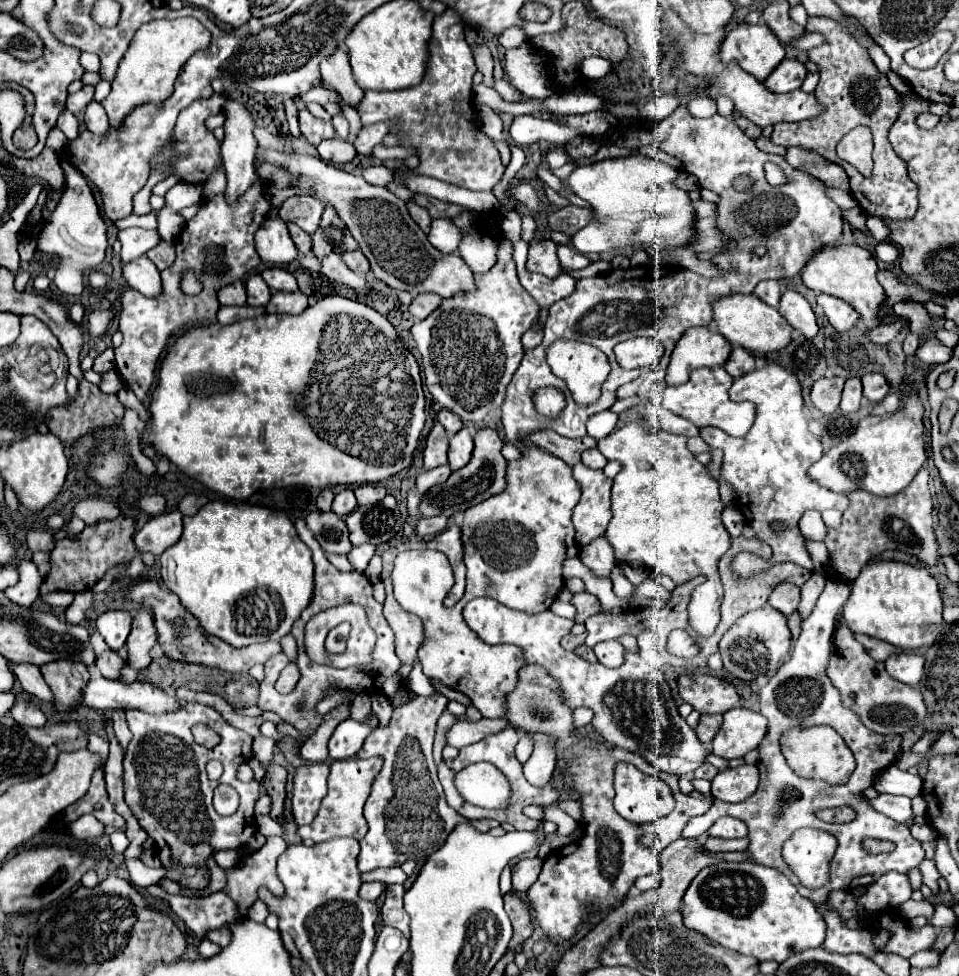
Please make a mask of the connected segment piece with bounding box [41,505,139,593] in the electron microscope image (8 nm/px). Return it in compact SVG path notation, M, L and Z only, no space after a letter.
M123 507L123 513L117 519L111 521L99 521L93 525L85 525L81 531L79 541L69 541L61 539L57 541L57 547L51 553L51 573L41 585L41 593L49 591L71 591L71 593L81 593L91 589L111 567L129 563L139 549L135 547L135 519L131 513L131 507Z

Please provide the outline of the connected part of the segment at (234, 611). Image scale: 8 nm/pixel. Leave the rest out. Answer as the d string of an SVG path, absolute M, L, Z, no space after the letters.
M209 501L205 507L201 507L193 517L183 517L183 535L181 539L167 549L165 553L159 555L159 563L161 563L161 579L165 583L165 587L169 591L173 591L185 609L191 611L191 615L195 615L199 619L199 625L209 633L215 635L227 643L231 643L233 647L247 647L253 643L265 643L265 641L279 641L281 637L285 637L295 619L299 619L301 611L305 607L309 607L311 603L311 595L313 595L313 559L311 559L311 549L299 539L291 519L283 513L283 511L275 511L269 507L261 507L261 505L249 505L249 503L235 503L235 501Z

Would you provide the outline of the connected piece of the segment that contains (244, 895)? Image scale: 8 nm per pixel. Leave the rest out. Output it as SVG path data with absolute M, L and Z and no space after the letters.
M269 837L267 843L259 849L259 851L253 851L251 855L245 855L241 859L239 865L231 867L231 869L225 869L225 875L227 875L227 885L223 887L223 893L229 895L235 905L237 905L237 911L239 911L239 917L237 919L245 919L247 917L247 911L249 907L257 901L257 889L259 887L281 887L281 881L275 873L275 865L277 865L277 857L287 849L287 843L281 839L281 837Z

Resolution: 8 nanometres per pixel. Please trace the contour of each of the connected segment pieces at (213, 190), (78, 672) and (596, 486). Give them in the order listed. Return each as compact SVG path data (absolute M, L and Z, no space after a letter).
M221 166L204 184L205 198L210 199L219 193L223 193L226 189L226 184L225 169Z
M53 661L41 667L45 683L55 693L55 711L71 711L79 705L79 695L89 683L89 669L83 663Z
M583 463L571 465L575 481L581 485L581 499L573 511L575 541L580 546L588 545L596 539L611 521L611 485L613 481L603 475L603 471L595 471L585 467Z

